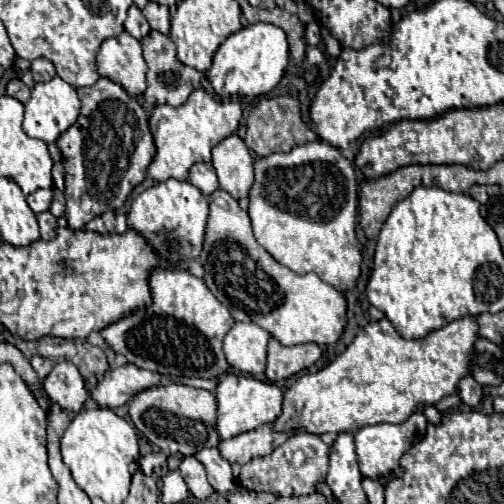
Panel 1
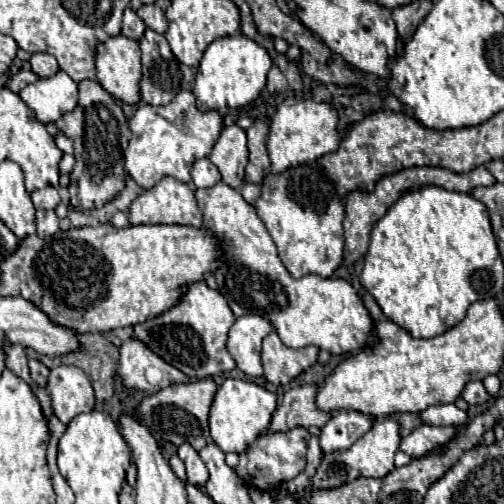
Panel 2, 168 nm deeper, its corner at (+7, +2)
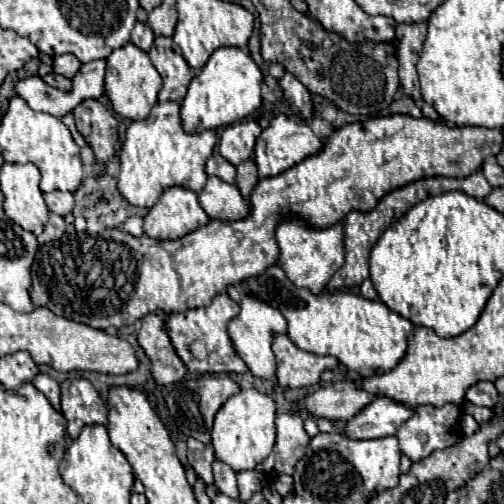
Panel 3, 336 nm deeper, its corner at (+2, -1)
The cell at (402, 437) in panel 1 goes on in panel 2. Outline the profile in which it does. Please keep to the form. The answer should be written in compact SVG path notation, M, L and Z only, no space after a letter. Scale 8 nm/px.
M390 417L380 419L348 451L334 451L334 453L322 455L322 461L314 475L316 481L312 481L310 487L312 489L316 487L316 491L322 491L322 489L336 489L358 477L384 477L394 469L394 455L398 445L400 445L400 425Z

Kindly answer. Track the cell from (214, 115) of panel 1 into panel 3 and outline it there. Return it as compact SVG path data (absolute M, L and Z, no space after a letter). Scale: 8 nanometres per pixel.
M165 102L155 104L145 120L135 120L125 132L125 140L119 152L121 174L119 190L129 204L151 208L165 186L185 186L193 192L201 192L207 180L205 160L215 152L217 132L201 130L197 134L185 132L181 124L181 104Z

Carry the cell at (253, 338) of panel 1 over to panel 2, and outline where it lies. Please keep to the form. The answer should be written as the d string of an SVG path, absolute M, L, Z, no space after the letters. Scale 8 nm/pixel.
M242 315L234 321L228 331L228 353L234 357L236 367L242 369L248 377L260 377L262 369L262 339L272 331L272 323L258 315Z

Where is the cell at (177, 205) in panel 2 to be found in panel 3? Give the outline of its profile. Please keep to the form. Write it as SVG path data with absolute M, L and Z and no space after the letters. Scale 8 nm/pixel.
M169 186L143 218L143 230L151 238L181 238L209 222L197 194L181 186Z

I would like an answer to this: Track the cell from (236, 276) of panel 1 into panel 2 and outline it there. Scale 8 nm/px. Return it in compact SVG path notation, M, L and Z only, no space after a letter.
M220 181L208 189L196 189L196 201L204 213L204 227L210 229L224 247L222 265L214 277L236 317L246 313L266 317L282 343L292 349L316 345L332 355L352 355L378 343L374 319L356 289L344 279L322 279L318 275L294 279L282 265L276 245L256 215L256 209L246 203L236 189Z

